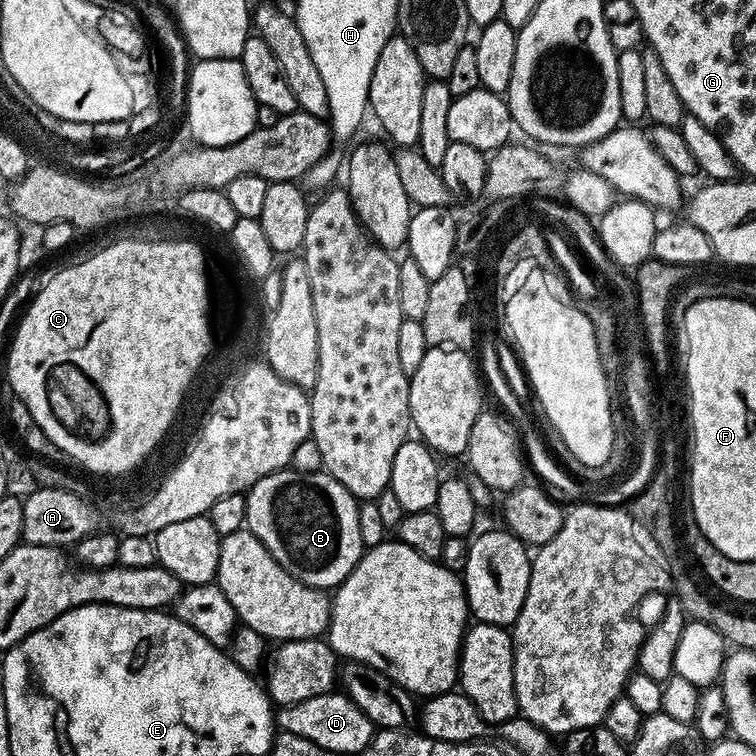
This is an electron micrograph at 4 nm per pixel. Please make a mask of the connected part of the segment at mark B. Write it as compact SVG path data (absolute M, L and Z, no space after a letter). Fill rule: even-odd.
M281 470L266 474L246 493L246 528L302 583L335 590L354 570L366 549L358 534L360 504L327 472Z

